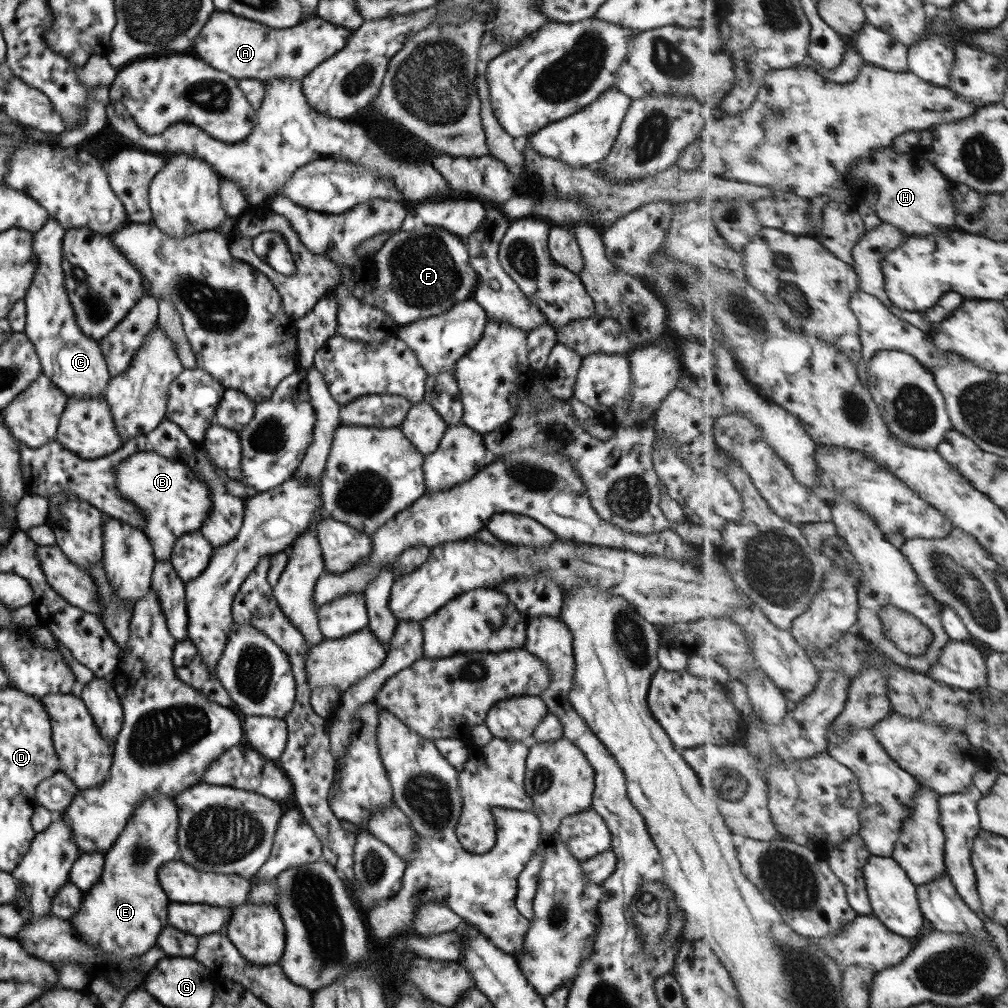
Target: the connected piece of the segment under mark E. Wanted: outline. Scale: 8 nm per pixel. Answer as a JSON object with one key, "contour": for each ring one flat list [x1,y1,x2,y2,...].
{"contour":[[148,795,136,805,132,817,114,845,105,852,105,863,100,880,83,892,82,903,76,915,70,918,76,935,86,944,98,948,108,958,120,963,123,958,141,957,156,946,158,934,169,925,168,908,171,900,158,880,158,870,166,862,178,860,178,805,173,796]]}

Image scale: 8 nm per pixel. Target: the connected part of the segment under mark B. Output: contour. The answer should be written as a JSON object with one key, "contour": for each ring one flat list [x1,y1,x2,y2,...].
{"contour":[[136,452,114,469,114,487,122,498,146,514,144,531,150,540,153,556,170,561,174,542,186,533,200,531,212,511,212,498,193,470,182,462,172,461,156,452]]}

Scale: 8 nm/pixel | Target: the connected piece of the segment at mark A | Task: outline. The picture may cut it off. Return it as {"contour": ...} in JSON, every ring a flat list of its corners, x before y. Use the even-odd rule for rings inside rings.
{"contour":[[217,11,200,30,193,47,199,58,209,66,236,80,252,78,264,84,275,79,288,78,301,82,321,62,340,52,348,44,348,38,353,31,317,16,312,16,292,28,273,29,260,21]]}

